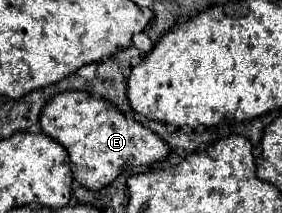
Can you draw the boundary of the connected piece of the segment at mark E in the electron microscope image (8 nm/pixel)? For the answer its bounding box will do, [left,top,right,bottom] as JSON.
[39,91,169,191]

